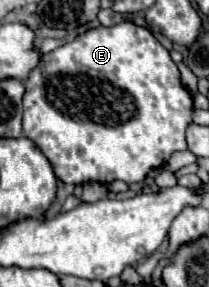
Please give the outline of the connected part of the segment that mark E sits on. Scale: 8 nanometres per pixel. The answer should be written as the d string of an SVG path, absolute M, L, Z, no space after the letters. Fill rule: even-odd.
M120 22L114 26L96 26L90 28L86 32L82 32L80 36L76 36L72 42L66 42L64 46L58 46L56 50L42 54L42 60L38 62L38 68L34 68L34 72L30 72L30 76L24 80L24 88L26 88L26 96L24 96L24 120L22 120L22 128L24 128L24 136L28 136L40 150L42 154L50 160L54 174L58 180L62 180L64 184L84 184L84 182L100 182L100 184L110 184L114 180L122 180L122 182L142 182L146 178L146 174L154 168L160 168L174 152L186 150L186 130L192 124L192 96L186 90L186 86L180 80L180 72L176 68L176 64L170 58L170 52L150 34L150 30L140 28L132 22Z

